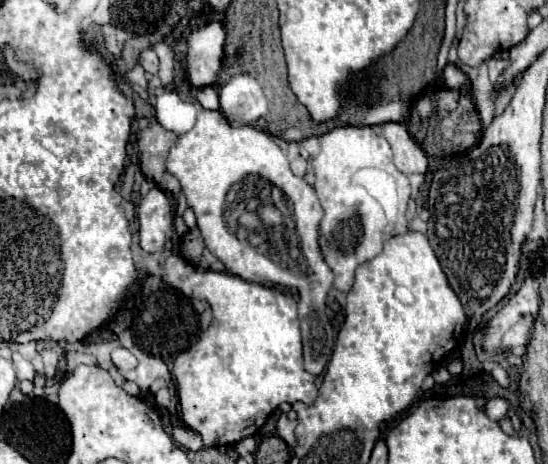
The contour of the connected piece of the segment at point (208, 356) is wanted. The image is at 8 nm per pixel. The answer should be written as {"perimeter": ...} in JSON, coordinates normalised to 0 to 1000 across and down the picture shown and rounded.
{"perimeter":[[[319,547],[305,552],[297,582],[297,603],[308,616],[323,621],[334,634],[349,634],[349,642],[374,642],[389,668],[389,694],[363,724],[359,741],[341,759],[330,759],[316,780],[330,905],[338,918],[367,935],[374,966],[429,957],[451,940],[462,940],[513,866],[535,871],[549,862],[557,871],[568,871],[578,858],[575,815],[553,797],[549,711],[542,690],[542,651],[535,638],[516,634],[502,621],[451,608],[414,586],[363,586]]]}

